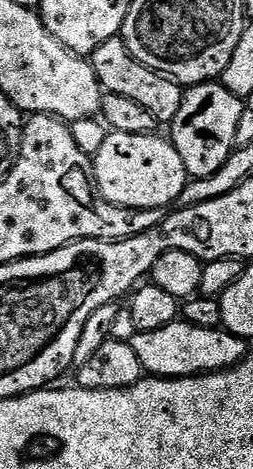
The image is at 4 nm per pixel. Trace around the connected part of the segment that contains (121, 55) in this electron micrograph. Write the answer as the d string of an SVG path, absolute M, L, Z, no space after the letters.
M121 36L108 39L96 47L92 55L94 74L98 76L98 84L106 93L124 95L124 99L133 99L144 107L159 123L169 123L176 119L176 111L180 111L180 103L184 92L183 86L167 77L164 73L157 73L154 69L144 67L128 51L128 47L122 42Z

